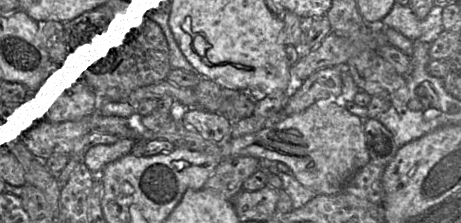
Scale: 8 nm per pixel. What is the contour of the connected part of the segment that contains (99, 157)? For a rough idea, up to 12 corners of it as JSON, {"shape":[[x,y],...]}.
{"shape":[[134,140],[88,147],[78,161],[91,172],[131,152]]}

